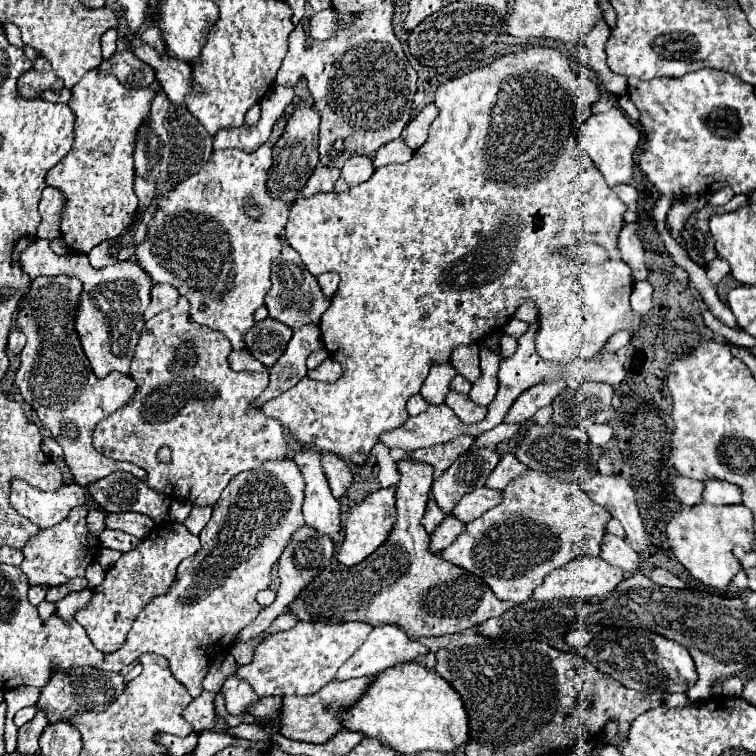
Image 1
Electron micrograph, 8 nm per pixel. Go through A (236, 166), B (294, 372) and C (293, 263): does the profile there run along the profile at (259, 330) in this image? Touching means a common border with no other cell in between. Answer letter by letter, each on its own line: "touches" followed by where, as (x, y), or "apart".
A: touches (251, 327)
B: touches (283, 351)
C: touches (277, 320)

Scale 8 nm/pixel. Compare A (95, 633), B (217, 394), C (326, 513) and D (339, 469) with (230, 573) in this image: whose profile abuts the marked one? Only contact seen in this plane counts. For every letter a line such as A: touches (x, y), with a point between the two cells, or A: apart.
A: touches (155, 597)
B: touches (243, 471)
C: touches (304, 489)
D: apart

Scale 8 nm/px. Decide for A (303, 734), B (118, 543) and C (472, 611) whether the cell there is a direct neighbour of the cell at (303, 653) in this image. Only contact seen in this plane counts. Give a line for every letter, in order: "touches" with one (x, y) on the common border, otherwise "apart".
A: touches (309, 694)
B: apart
C: touches (338, 622)

